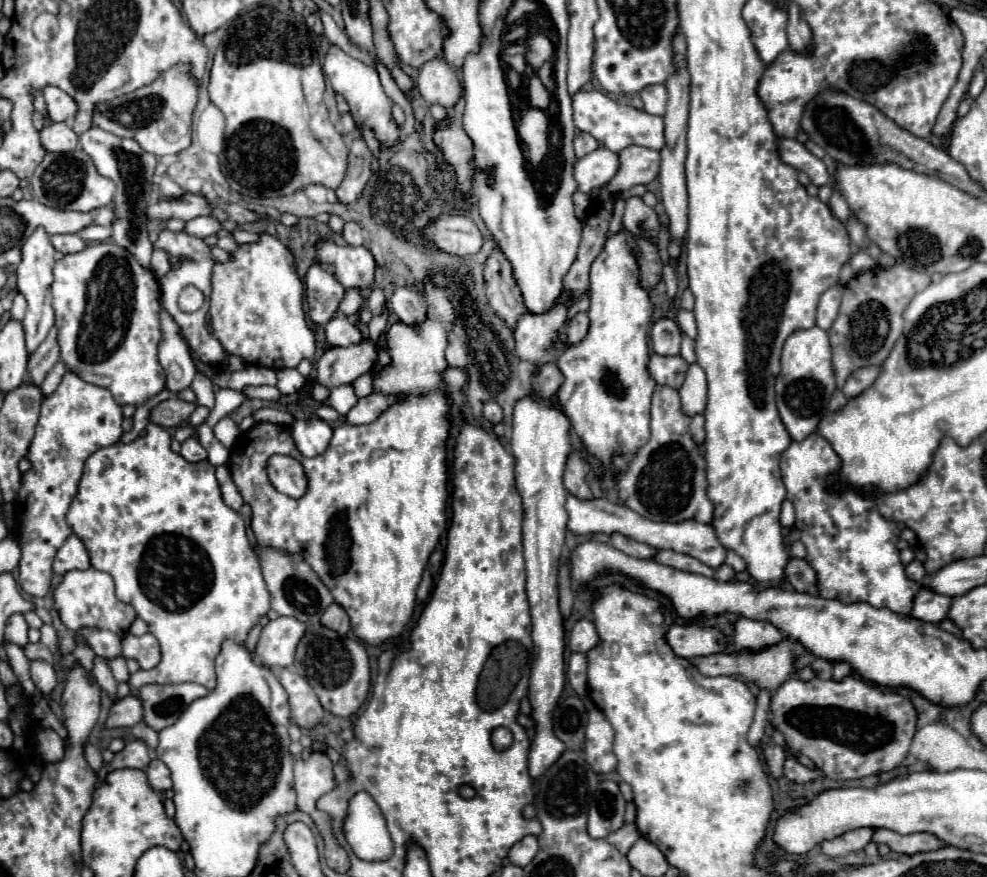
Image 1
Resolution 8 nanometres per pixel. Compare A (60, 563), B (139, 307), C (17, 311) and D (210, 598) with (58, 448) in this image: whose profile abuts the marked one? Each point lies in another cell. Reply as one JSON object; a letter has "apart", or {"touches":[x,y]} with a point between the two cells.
{"A":{"touches":[57,551]},"B":{"touches":[96,385]},"C":"apart","D":{"touches":[79,481]}}

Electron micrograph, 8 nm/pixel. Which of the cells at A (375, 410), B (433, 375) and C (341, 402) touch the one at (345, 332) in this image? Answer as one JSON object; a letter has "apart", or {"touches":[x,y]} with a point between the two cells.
{"A":"apart","B":"apart","C":"apart"}

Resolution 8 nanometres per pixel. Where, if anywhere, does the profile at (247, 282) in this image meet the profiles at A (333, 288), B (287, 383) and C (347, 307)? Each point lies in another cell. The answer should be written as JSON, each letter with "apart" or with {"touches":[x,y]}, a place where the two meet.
{"A":{"touches":[303,304]},"B":{"touches":[286,367]},"C":"apart"}

